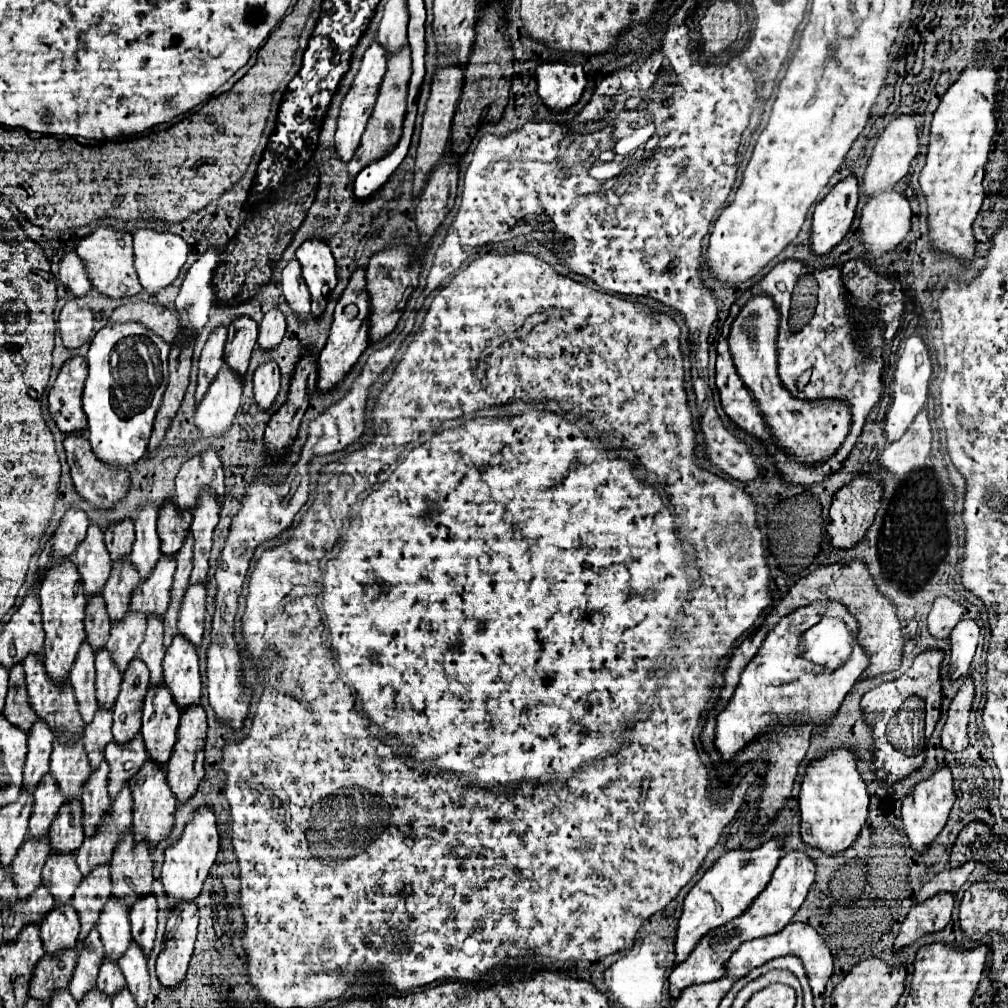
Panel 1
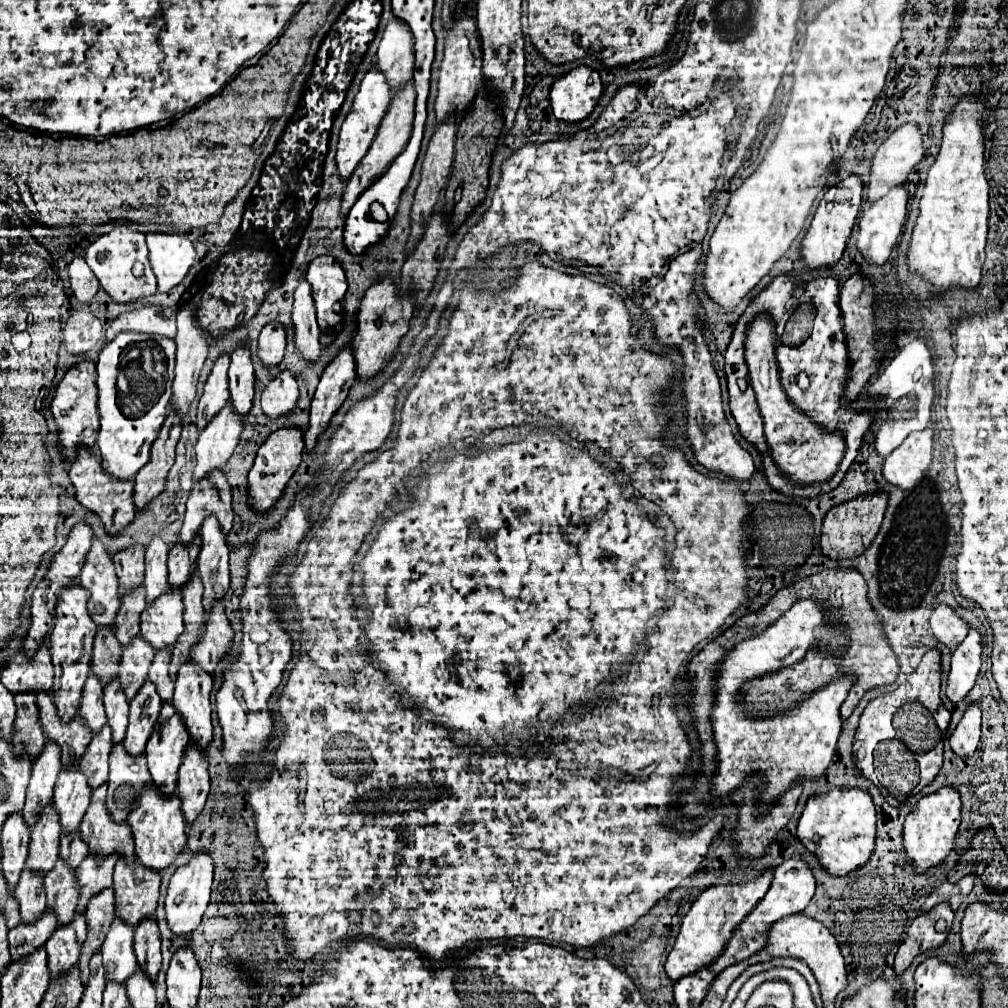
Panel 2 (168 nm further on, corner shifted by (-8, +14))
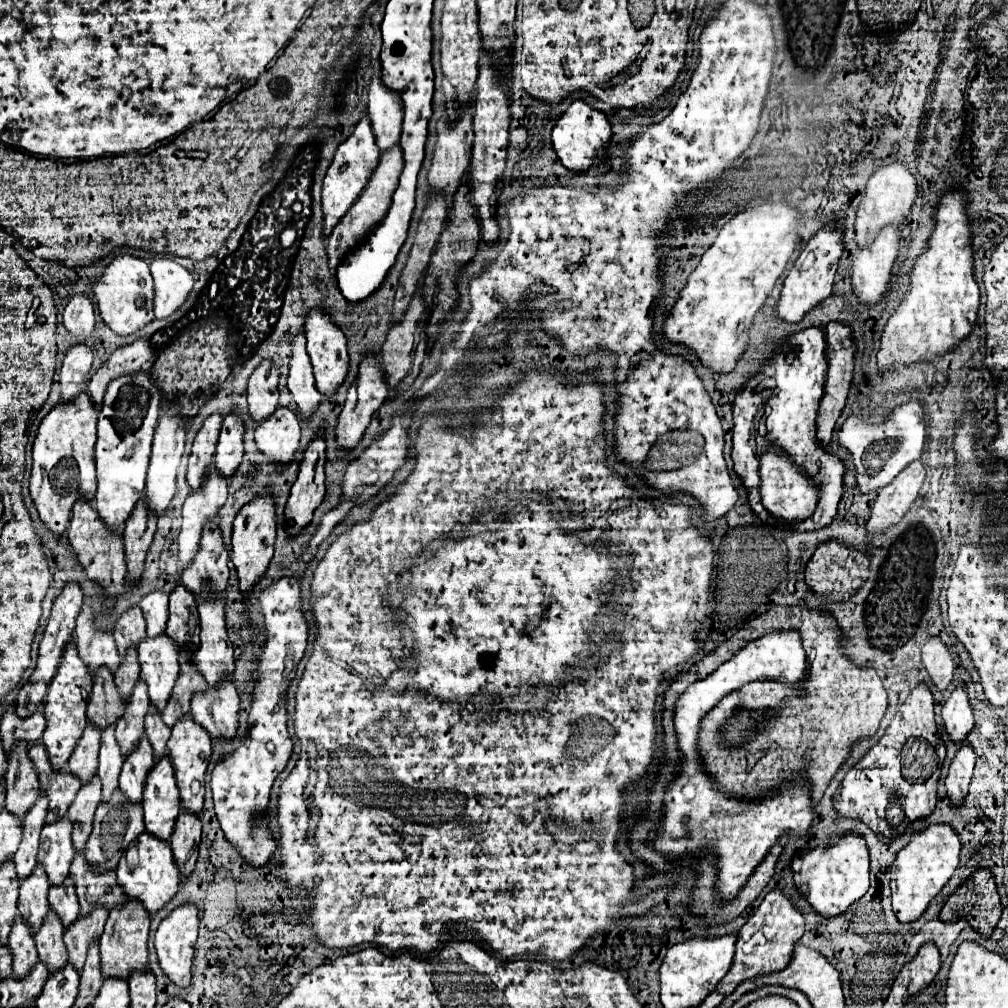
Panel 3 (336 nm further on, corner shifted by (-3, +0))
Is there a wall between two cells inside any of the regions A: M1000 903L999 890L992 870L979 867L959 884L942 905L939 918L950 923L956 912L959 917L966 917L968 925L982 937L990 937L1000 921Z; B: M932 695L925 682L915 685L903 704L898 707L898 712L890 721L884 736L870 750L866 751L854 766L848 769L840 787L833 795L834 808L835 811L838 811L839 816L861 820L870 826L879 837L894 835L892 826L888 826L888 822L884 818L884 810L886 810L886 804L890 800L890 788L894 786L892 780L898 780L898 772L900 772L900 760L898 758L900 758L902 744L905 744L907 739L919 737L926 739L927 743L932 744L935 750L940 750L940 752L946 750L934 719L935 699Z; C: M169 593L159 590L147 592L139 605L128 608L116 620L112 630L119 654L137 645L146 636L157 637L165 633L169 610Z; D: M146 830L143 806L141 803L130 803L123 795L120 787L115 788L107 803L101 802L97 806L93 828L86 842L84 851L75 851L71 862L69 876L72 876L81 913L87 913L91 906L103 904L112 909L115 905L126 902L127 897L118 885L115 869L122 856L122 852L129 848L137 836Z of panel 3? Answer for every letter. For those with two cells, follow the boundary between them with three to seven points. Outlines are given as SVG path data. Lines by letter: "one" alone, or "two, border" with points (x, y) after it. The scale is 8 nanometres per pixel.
A: one
B: one
C: two, border (139, 605), (145, 619), (147, 635)
D: two, border (84, 851), (85, 859), (91, 865), (98, 866), (103, 870), (113, 870)

